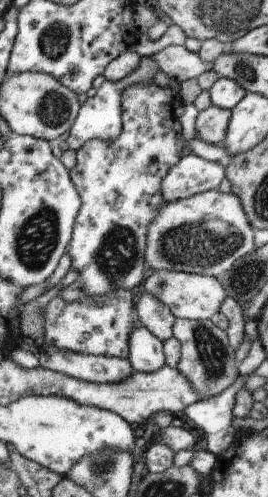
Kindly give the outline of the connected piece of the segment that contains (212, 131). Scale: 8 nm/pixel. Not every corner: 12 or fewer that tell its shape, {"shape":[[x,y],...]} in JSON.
{"shape":[[213,105],[197,113],[195,133],[207,143],[223,143],[229,109]]}

